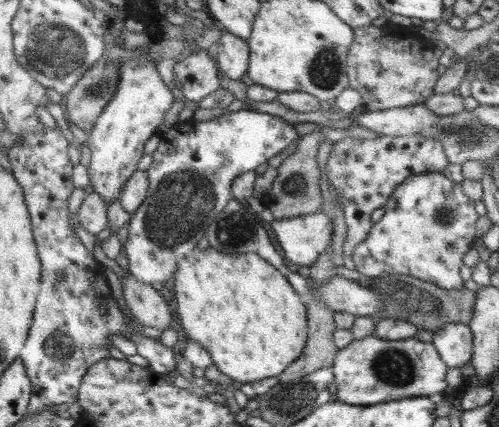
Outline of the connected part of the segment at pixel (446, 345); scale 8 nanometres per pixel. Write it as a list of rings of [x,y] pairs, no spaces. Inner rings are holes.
[[[448,323],[433,332],[432,343],[448,367],[470,363],[473,333],[466,324]]]

